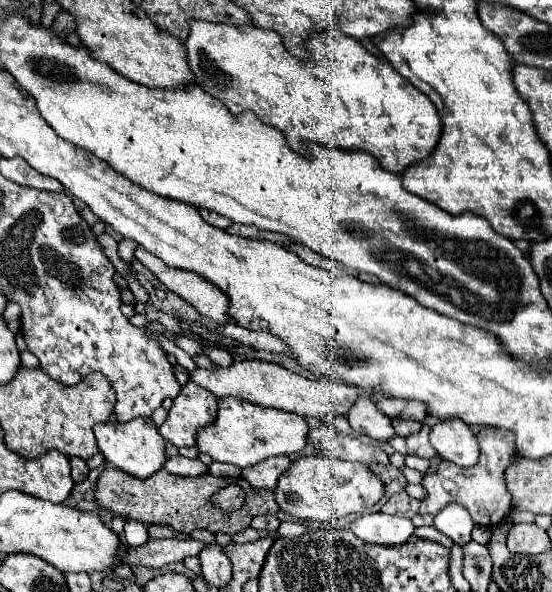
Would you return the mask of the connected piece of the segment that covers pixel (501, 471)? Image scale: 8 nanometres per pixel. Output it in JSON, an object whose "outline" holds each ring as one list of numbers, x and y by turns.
{"outline":[[483,427,477,433,477,441,481,447,481,457,473,467,457,467,451,461,441,461,435,475,425,475,423,487,427,489,427,497,421,501,421,515,437,515,449,503,463,505,473,521,483,527,495,527,511,513,511,493,505,487,505,469,517,461,519,453,515,449,515,433,495,427]]}

